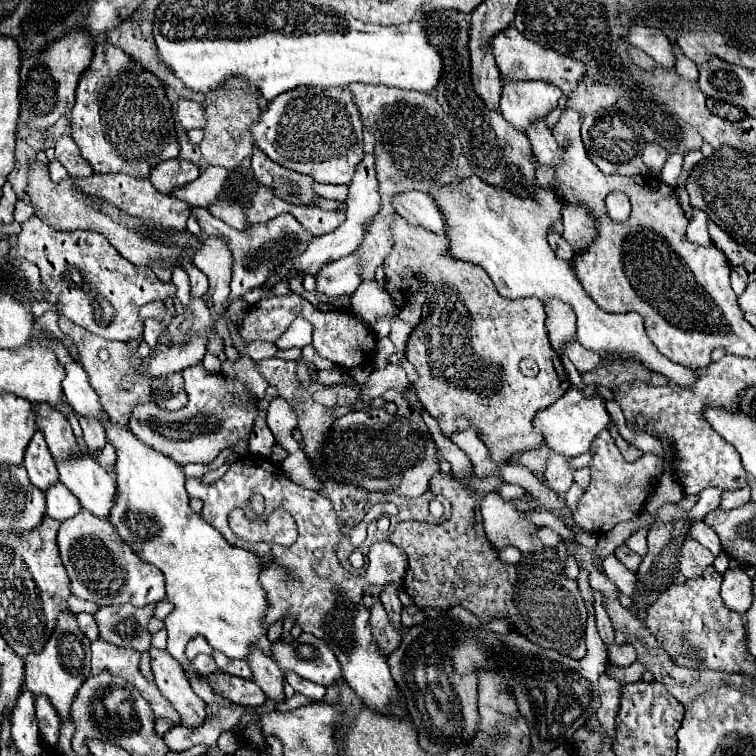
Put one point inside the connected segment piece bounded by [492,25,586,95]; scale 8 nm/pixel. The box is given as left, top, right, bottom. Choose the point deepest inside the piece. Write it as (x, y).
(519, 59)

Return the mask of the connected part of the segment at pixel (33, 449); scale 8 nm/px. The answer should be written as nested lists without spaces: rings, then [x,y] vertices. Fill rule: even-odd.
[[[36,433],[32,437],[32,443],[26,449],[24,467],[28,471],[30,483],[36,485],[42,491],[46,491],[52,483],[58,481],[58,471],[56,471],[54,459],[48,451],[48,445],[46,445],[44,437],[40,437],[40,433]]]

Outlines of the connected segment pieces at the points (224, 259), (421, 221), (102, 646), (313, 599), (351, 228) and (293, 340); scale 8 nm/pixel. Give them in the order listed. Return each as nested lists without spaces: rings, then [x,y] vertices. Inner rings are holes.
[[[204,237],[202,247],[194,253],[194,265],[200,271],[204,271],[210,281],[206,297],[208,297],[208,307],[216,321],[230,293],[232,251],[228,247],[228,241],[224,241],[222,237]]]
[[[420,191],[402,193],[394,197],[394,207],[396,207],[396,213],[404,217],[410,225],[424,227],[442,237],[448,235],[440,207],[428,193],[420,193]]]
[[[94,641],[92,643],[92,675],[108,671],[112,675],[124,677],[124,681],[132,683],[134,689],[140,691],[140,695],[150,703],[152,713],[156,719],[168,719],[172,725],[180,725],[180,715],[174,711],[172,703],[162,697],[154,681],[148,681],[140,673],[140,653],[134,649],[120,649],[116,645]]]
[[[244,455],[240,457],[236,463],[230,465],[230,469],[226,471],[226,475],[210,485],[202,483],[200,477],[196,479],[186,479],[186,489],[188,489],[188,495],[194,497],[194,499],[200,499],[204,503],[204,509],[202,509],[202,517],[214,527],[214,529],[220,529],[222,537],[232,543],[234,547],[248,547],[252,553],[260,555],[262,561],[268,561],[262,569],[260,569],[260,585],[266,593],[266,601],[268,601],[268,607],[266,607],[266,617],[262,621],[264,629],[268,631],[276,621],[284,621],[288,617],[294,617],[296,625],[302,627],[302,631],[306,633],[312,633],[314,637],[322,639],[336,655],[338,663],[340,663],[340,669],[342,669],[342,677],[344,681],[356,691],[356,695],[372,709],[376,711],[382,711],[382,713],[390,713],[390,715],[396,715],[396,717],[402,717],[404,713],[404,705],[400,701],[400,695],[398,695],[398,689],[396,689],[396,683],[390,675],[390,669],[388,669],[388,663],[386,663],[386,655],[378,649],[376,645],[376,639],[372,635],[372,629],[370,629],[370,609],[364,607],[362,603],[362,597],[364,597],[364,589],[366,587],[372,587],[372,585],[386,585],[386,583],[396,583],[400,585],[402,583],[402,577],[406,573],[406,555],[402,549],[398,549],[396,545],[388,543],[388,541],[382,541],[382,543],[374,543],[368,551],[368,569],[364,573],[350,573],[346,571],[344,567],[340,567],[338,559],[336,559],[336,543],[338,543],[338,537],[340,537],[340,529],[338,529],[338,519],[336,519],[336,513],[332,509],[332,503],[328,497],[320,495],[318,491],[310,491],[294,481],[290,481],[284,471],[272,463],[268,463],[266,457],[262,455]],[[254,493],[260,493],[265,501],[265,518],[267,518],[274,509],[284,509],[288,511],[296,525],[298,525],[298,539],[294,545],[290,547],[284,547],[284,545],[274,545],[274,543],[248,543],[248,541],[240,541],[230,525],[228,525],[228,515],[232,509],[238,509],[240,505],[246,505],[248,499],[254,495]]]
[[[366,155],[366,157],[362,159],[362,163],[358,165],[358,169],[356,169],[356,173],[354,173],[354,179],[352,179],[352,183],[350,183],[350,187],[348,187],[350,191],[348,191],[348,197],[346,197],[346,205],[348,205],[348,207],[346,207],[346,221],[344,221],[334,233],[328,233],[328,235],[322,235],[322,237],[314,237],[314,239],[310,241],[310,247],[308,247],[300,257],[296,257],[296,259],[288,261],[286,265],[282,265],[282,267],[278,269],[282,281],[288,279],[288,273],[290,273],[292,267],[294,267],[298,273],[316,273],[316,271],[322,269],[326,263],[336,261],[336,259],[340,259],[340,257],[346,257],[346,255],[354,253],[354,251],[360,247],[360,243],[364,241],[364,235],[366,235],[368,225],[372,223],[372,219],[374,219],[374,217],[378,215],[378,211],[380,211],[380,191],[378,191],[378,177],[376,177],[374,165],[376,165],[376,155]]]
[[[294,319],[290,329],[284,333],[284,337],[280,337],[280,341],[276,341],[276,347],[286,351],[292,347],[306,347],[312,341],[312,325],[306,319]]]

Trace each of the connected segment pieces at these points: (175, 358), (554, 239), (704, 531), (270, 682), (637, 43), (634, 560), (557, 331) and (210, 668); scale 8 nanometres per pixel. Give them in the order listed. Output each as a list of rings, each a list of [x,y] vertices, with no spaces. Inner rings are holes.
[[[190,337],[184,345],[168,347],[166,351],[154,349],[150,357],[146,357],[146,367],[152,377],[170,375],[176,371],[184,371],[186,367],[192,367],[200,363],[206,355],[206,339],[204,337]]]
[[[548,231],[548,243],[550,243],[550,247],[554,249],[554,253],[556,253],[560,259],[566,259],[566,257],[572,253],[572,247],[570,247],[560,235],[556,235],[556,233],[552,233],[552,231]]]
[[[696,521],[690,529],[690,537],[696,539],[698,543],[702,543],[704,547],[708,547],[714,555],[720,555],[722,553],[722,545],[720,545],[720,539],[716,537],[716,533],[712,533],[712,529],[708,525],[704,525],[702,521]]]
[[[250,647],[250,653],[246,657],[246,663],[250,665],[254,673],[254,683],[276,701],[284,701],[284,675],[278,669],[278,665],[264,653],[260,647]]]
[[[632,25],[626,39],[630,41],[630,45],[648,53],[658,65],[674,65],[672,43],[660,29],[646,25]]]
[[[623,544],[618,547],[616,551],[614,551],[614,555],[616,555],[630,571],[634,571],[634,573],[638,571],[638,563],[642,561],[642,557],[638,557],[638,555],[636,555],[634,551],[630,551],[626,545]]]
[[[550,299],[546,303],[546,329],[548,329],[548,337],[550,343],[556,351],[560,351],[562,343],[566,339],[572,339],[576,333],[576,315],[572,313],[570,305],[558,301],[558,299]]]
[[[198,655],[198,657],[192,661],[192,665],[194,665],[194,669],[196,669],[198,673],[202,673],[206,679],[208,679],[212,673],[218,671],[212,655]]]

